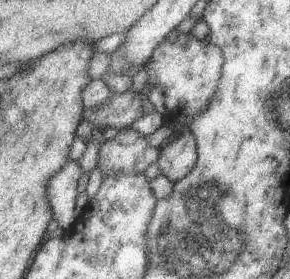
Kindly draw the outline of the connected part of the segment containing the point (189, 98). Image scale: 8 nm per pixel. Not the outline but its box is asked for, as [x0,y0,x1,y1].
[146,30,223,128]

